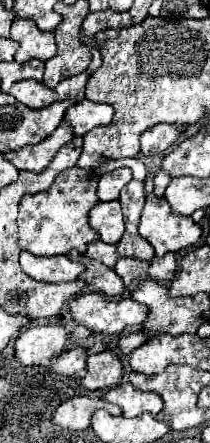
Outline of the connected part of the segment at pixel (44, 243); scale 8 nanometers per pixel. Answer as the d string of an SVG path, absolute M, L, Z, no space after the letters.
M76 166L60 172L54 184L38 194L24 196L18 204L18 244L22 250L34 256L56 256L68 254L70 250L86 252L88 244L98 240L98 232L88 224L88 212L98 204L96 196L98 174L80 172Z

